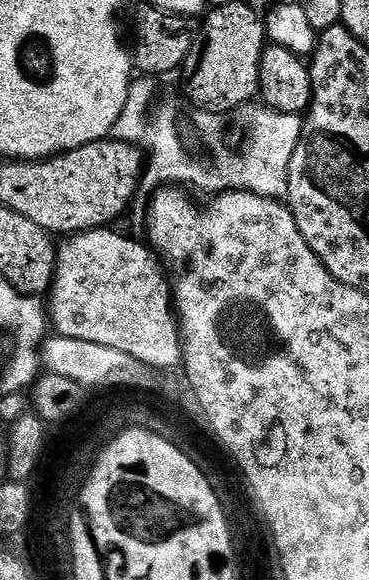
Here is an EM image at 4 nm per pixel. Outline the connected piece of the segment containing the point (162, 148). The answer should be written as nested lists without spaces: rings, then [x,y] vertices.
[[[150,76],[137,77],[132,80],[129,93],[126,94],[125,107],[121,111],[121,116],[117,119],[112,131],[112,136],[123,143],[131,143],[145,152],[146,165],[143,174],[140,176],[140,192],[145,195],[154,194],[164,185],[182,185],[196,189],[197,192],[213,197],[223,194],[226,191],[253,191],[261,196],[270,199],[286,200],[288,195],[288,171],[289,161],[292,160],[296,146],[303,135],[303,119],[300,114],[283,113],[275,111],[266,105],[259,103],[246,104],[241,110],[241,119],[247,131],[245,145],[241,153],[231,147],[227,151],[227,158],[217,160],[213,167],[191,167],[191,157],[187,150],[183,149],[183,139],[179,127],[179,117],[171,107],[161,107],[151,114],[153,99],[157,93],[158,83]]]

